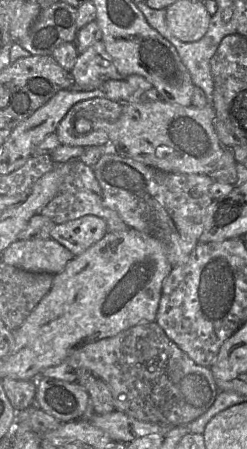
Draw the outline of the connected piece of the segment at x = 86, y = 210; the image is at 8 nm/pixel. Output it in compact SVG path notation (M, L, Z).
M80 159L68 162L70 171L61 184L58 194L40 211L40 214L49 217L56 225L92 215L105 220L109 233L130 229L116 211L104 206L102 190L94 175L93 166L87 165Z

